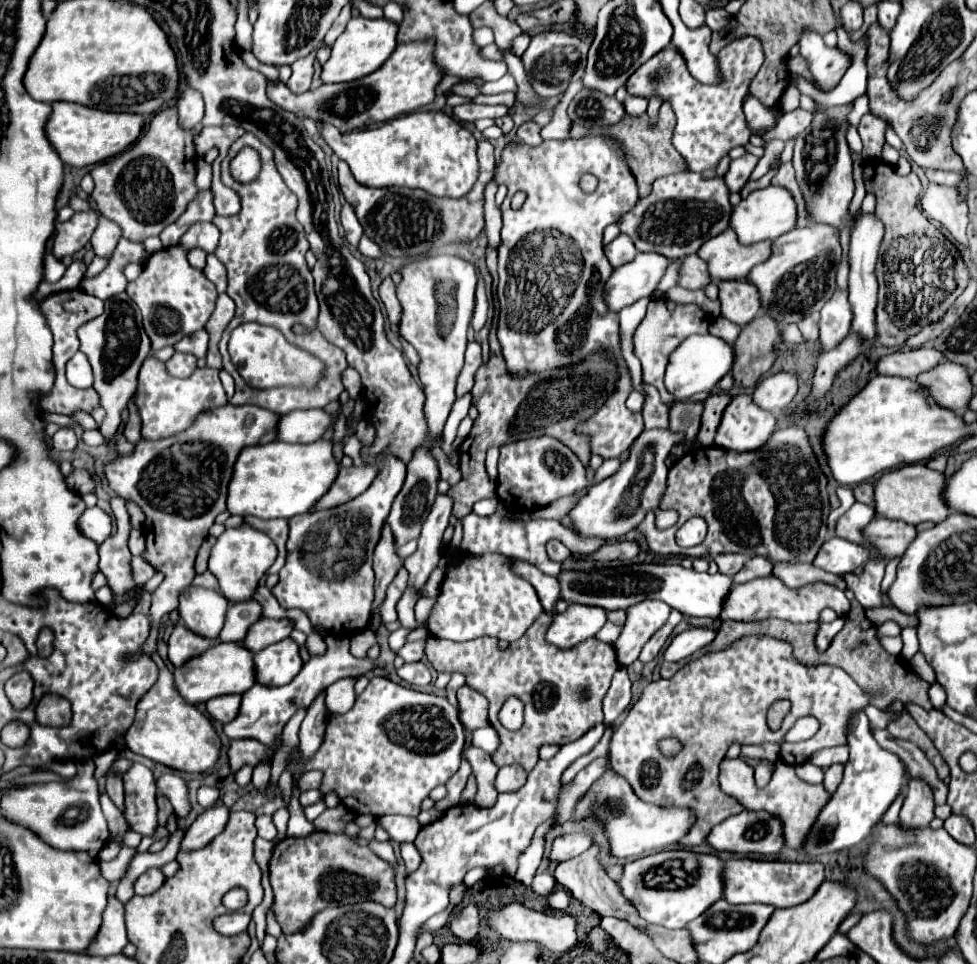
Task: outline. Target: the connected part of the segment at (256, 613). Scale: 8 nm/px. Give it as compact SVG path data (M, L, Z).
M243 600L243 604L233 604L227 612L227 622L219 634L219 640L239 642L245 638L247 628L261 618L261 606L255 600Z

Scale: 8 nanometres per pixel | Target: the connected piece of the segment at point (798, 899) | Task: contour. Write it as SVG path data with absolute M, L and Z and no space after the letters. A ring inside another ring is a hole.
M735 858L725 862L723 868L723 900L729 904L771 904L775 908L791 908L795 904L807 902L821 882L823 864L819 862L767 862L767 860L749 860L749 858Z

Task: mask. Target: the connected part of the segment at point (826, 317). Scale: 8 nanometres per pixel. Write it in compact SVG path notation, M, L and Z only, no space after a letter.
M839 290L821 310L821 344L823 350L831 350L851 332L851 306L847 290Z

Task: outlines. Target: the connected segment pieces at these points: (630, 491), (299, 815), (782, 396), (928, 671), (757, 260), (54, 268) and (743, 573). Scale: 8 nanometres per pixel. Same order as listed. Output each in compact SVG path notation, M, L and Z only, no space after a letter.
M645 430L633 444L631 456L617 474L595 484L587 496L579 500L573 508L571 530L577 536L593 536L603 540L615 540L631 532L637 524L643 522L643 516L659 508L659 500L667 488L667 466L665 458L669 456L673 444L685 440L683 434L673 434L671 430Z
M297 784L293 786L293 798L291 798L291 806L289 806L289 812L291 812L291 820L289 820L289 830L287 834L289 836L309 836L315 828L313 824L303 816L303 808L299 804L299 788Z
M779 372L779 374L763 378L757 384L753 392L753 402L767 412L779 414L791 404L793 396L797 394L797 388L799 388L799 382L793 374Z
M920 651L911 658L909 665L914 673L916 673L921 679L929 682L930 684L936 682L935 671L927 660L925 660L925 657Z
M727 228L723 234L707 240L699 248L699 258L707 262L713 282L719 280L741 280L745 278L755 264L761 264L771 256L771 242L757 242L741 246L735 232Z
M51 254L45 256L45 280L47 280L47 282L57 282L57 280L61 280L63 274L65 274L65 270L67 270L67 268L65 268L63 262L55 260Z
M753 558L747 566L743 566L743 570L739 570L733 576L733 584L743 584L743 582L749 582L755 578L765 578L771 574L771 570L773 570L773 566L767 564L765 558Z

